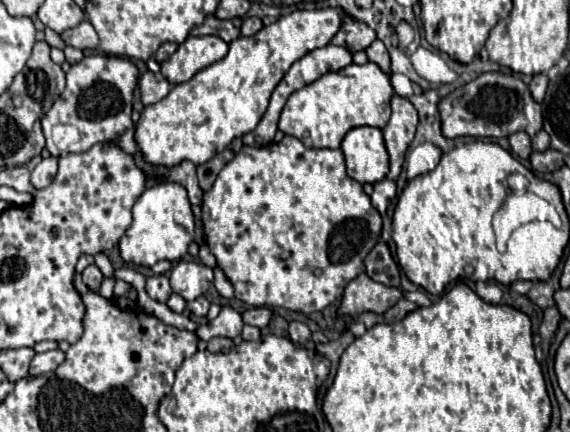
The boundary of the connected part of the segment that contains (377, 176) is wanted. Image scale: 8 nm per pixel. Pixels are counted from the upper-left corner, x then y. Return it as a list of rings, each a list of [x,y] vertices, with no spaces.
[[[352,128],[342,140],[348,176],[360,184],[374,184],[388,174],[388,152],[380,128]]]

